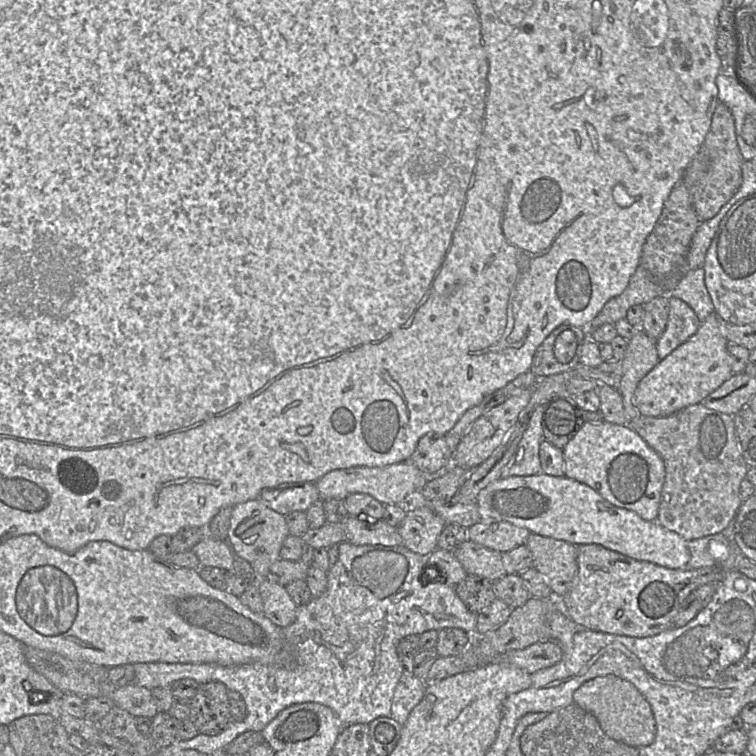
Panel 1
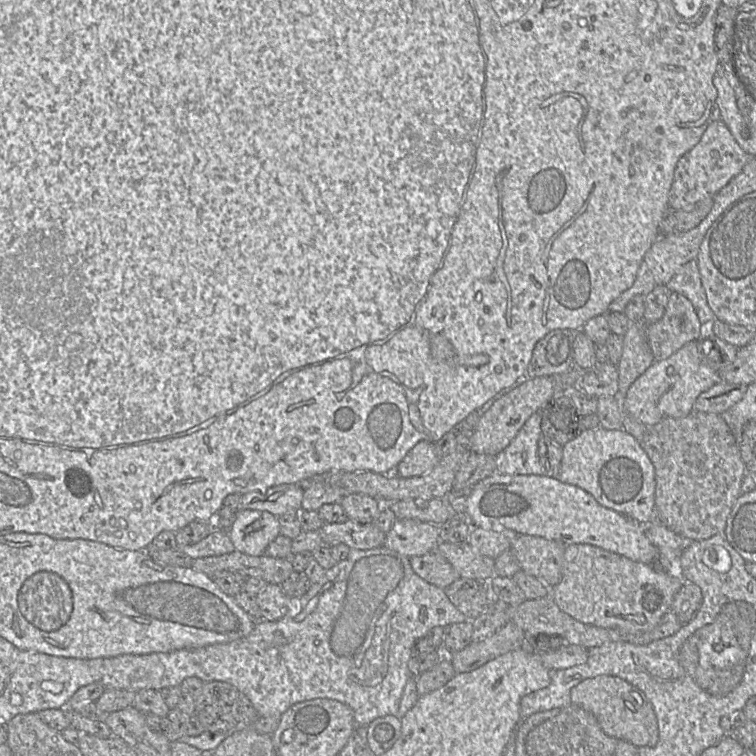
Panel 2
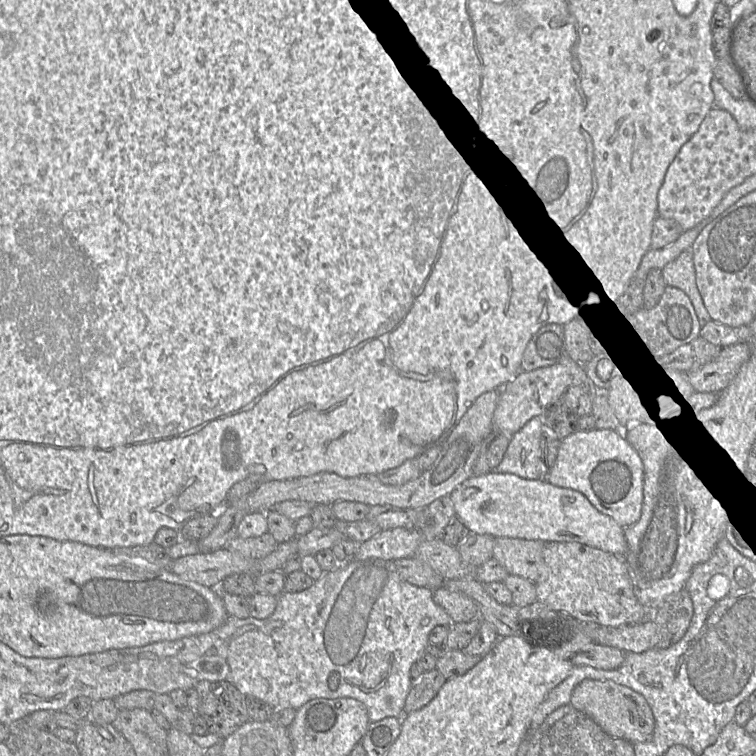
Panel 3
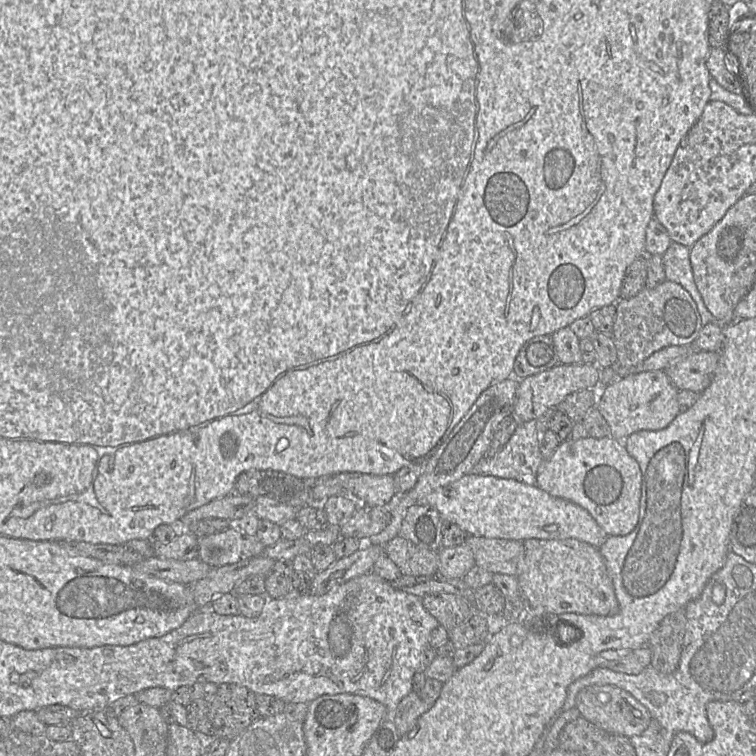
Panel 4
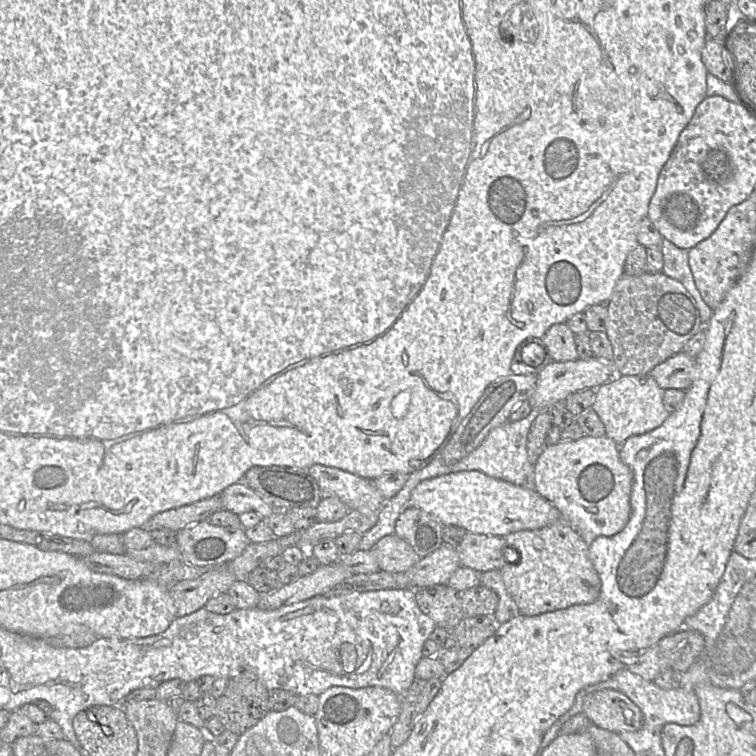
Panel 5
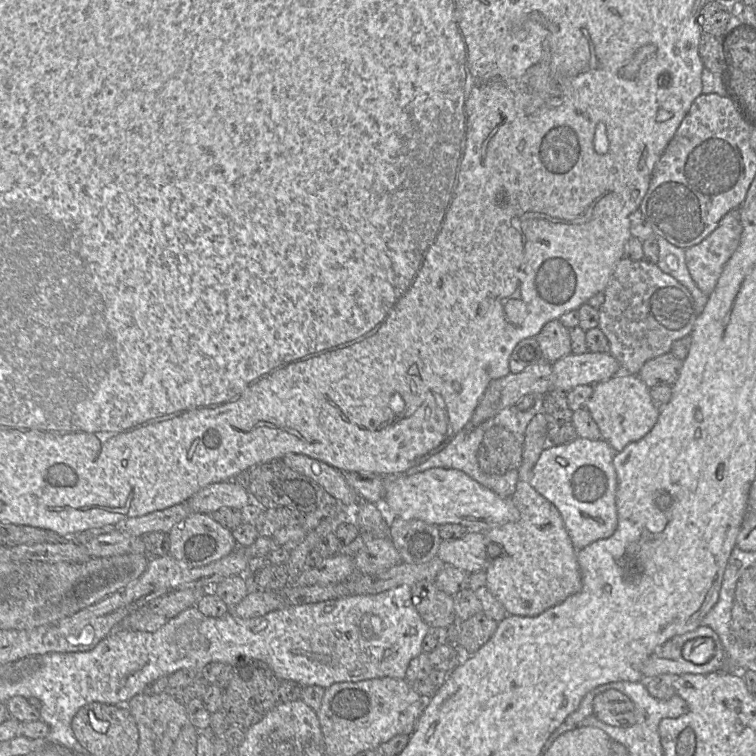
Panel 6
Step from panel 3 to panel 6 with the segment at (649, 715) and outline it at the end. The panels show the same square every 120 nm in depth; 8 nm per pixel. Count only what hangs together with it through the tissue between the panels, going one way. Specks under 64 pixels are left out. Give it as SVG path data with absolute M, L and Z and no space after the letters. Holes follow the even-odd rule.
M616 689L605 690L593 699L593 715L608 725L622 728L636 722L633 702Z

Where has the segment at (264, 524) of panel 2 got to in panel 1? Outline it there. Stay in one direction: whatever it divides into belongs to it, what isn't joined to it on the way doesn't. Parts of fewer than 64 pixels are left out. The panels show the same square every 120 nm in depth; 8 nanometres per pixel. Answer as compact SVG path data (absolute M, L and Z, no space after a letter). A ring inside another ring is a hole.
M257 499L233 506L227 542L237 556L247 561L255 572L255 583L266 580L270 567L280 558L284 540L289 536L285 515L268 508Z

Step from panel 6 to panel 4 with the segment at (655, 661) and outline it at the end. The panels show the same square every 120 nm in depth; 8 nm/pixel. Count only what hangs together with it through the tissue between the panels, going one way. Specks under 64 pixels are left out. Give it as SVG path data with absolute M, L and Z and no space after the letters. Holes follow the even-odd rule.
M641 646L633 650L607 650L601 652L601 666L617 672L639 674L651 665L651 650Z

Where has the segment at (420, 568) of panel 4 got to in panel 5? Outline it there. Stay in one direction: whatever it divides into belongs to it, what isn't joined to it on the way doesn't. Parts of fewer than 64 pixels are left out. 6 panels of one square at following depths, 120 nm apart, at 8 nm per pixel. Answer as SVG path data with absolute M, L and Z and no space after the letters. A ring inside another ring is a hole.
M395 534L382 537L371 550L380 570L390 573L405 572L422 559L405 540Z

